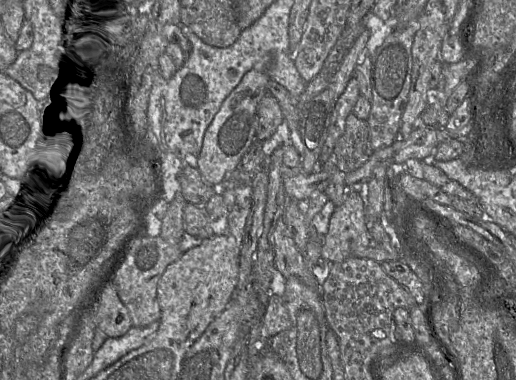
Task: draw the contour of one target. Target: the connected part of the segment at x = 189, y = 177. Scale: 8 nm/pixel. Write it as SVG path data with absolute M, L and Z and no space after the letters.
M184 162L177 180L181 187L181 194L187 203L205 206L214 193L214 186L203 179L197 167Z

